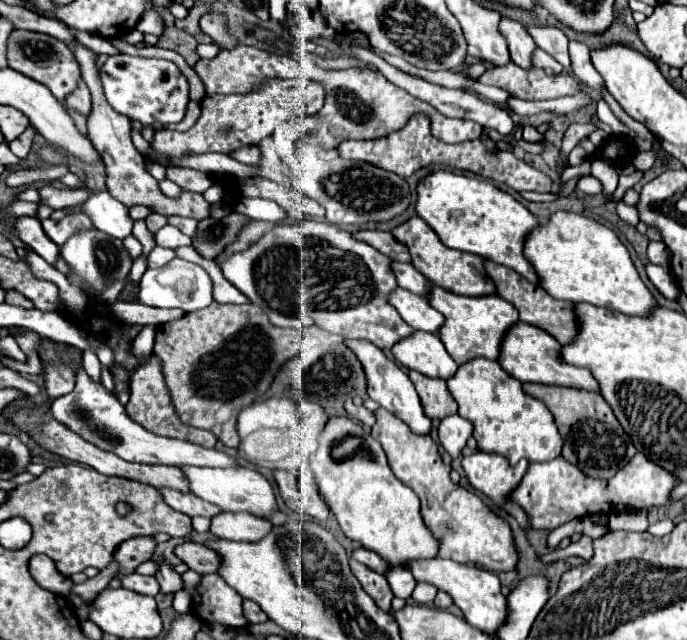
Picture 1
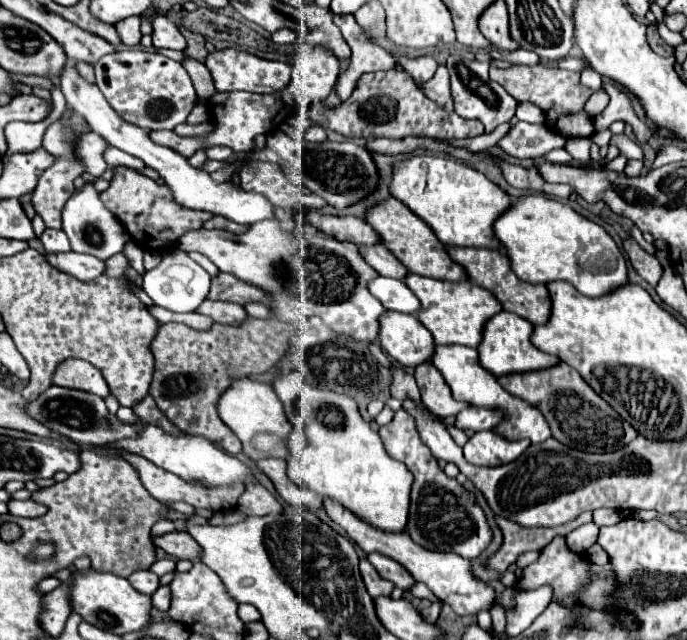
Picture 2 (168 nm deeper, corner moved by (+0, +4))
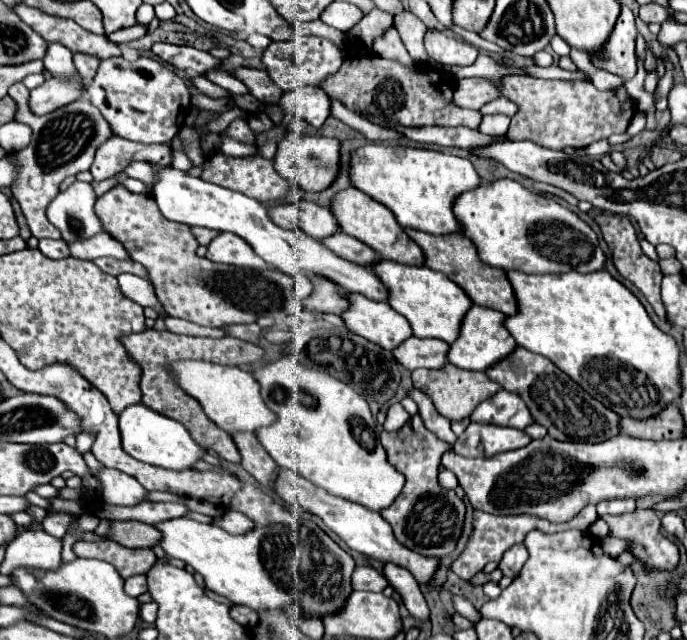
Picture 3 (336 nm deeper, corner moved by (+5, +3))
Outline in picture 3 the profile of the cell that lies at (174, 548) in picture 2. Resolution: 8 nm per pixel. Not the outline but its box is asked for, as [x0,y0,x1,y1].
[108,522,160,548]

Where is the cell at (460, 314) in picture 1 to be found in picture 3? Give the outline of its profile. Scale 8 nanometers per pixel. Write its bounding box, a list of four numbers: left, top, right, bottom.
[374,260,472,344]

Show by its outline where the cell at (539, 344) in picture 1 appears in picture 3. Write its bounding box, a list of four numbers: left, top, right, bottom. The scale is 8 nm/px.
[448,306,518,372]

